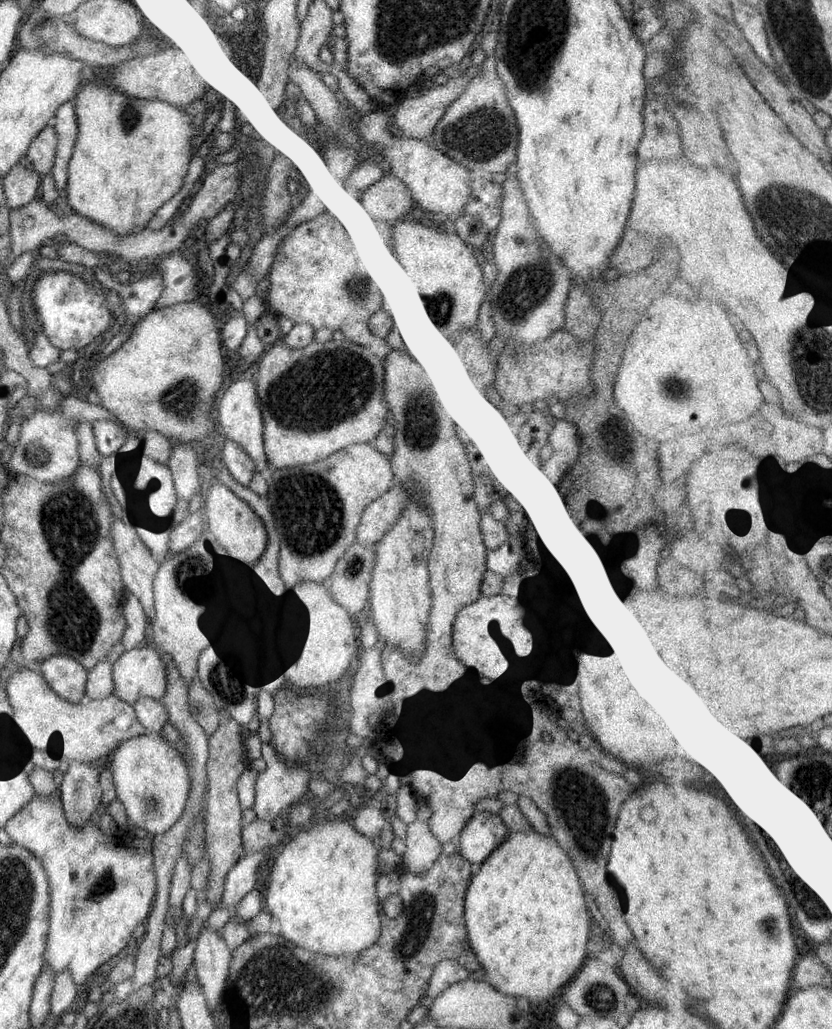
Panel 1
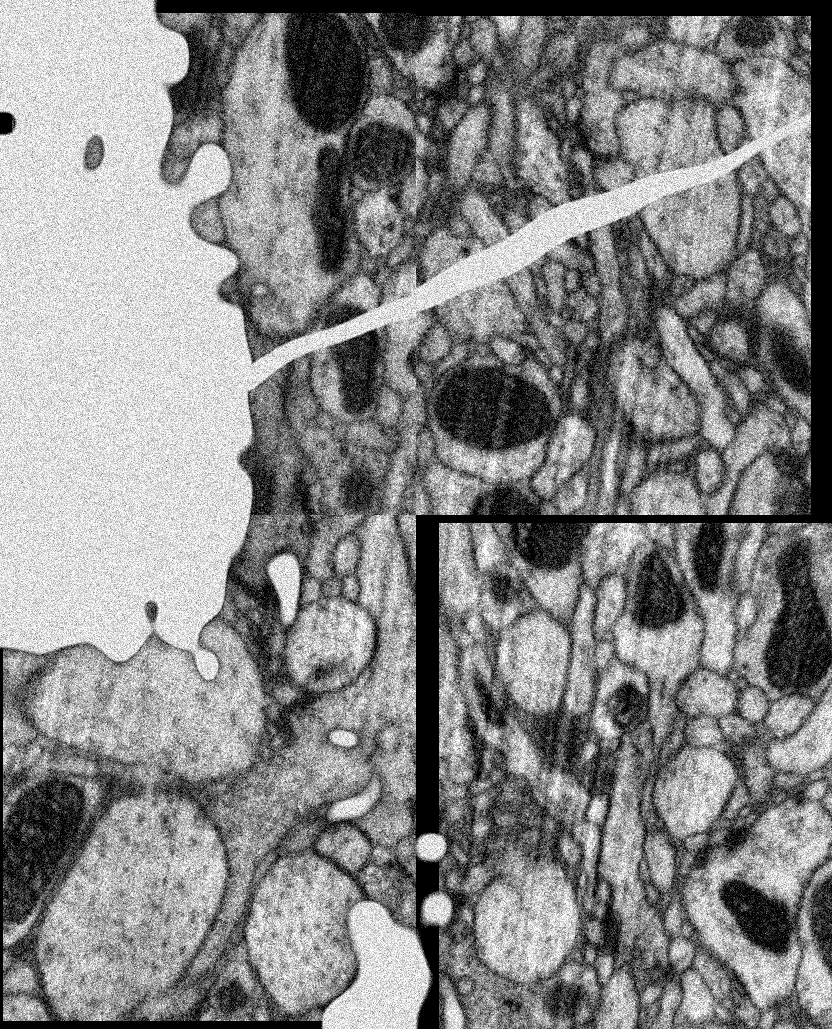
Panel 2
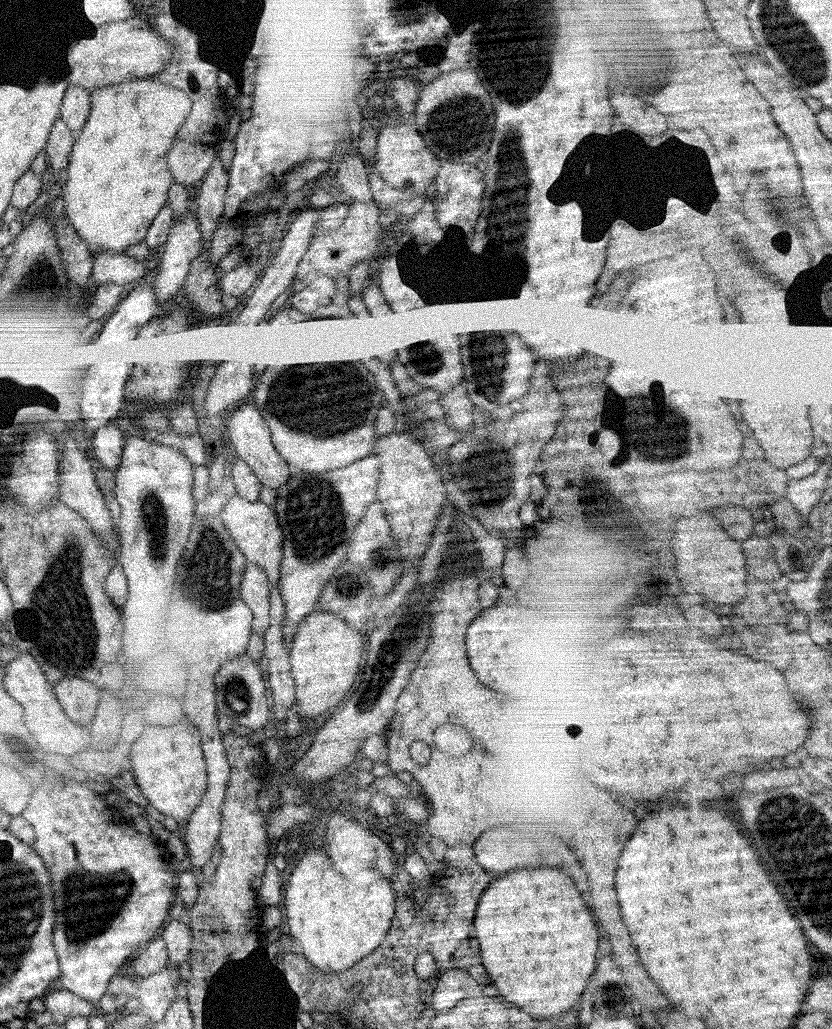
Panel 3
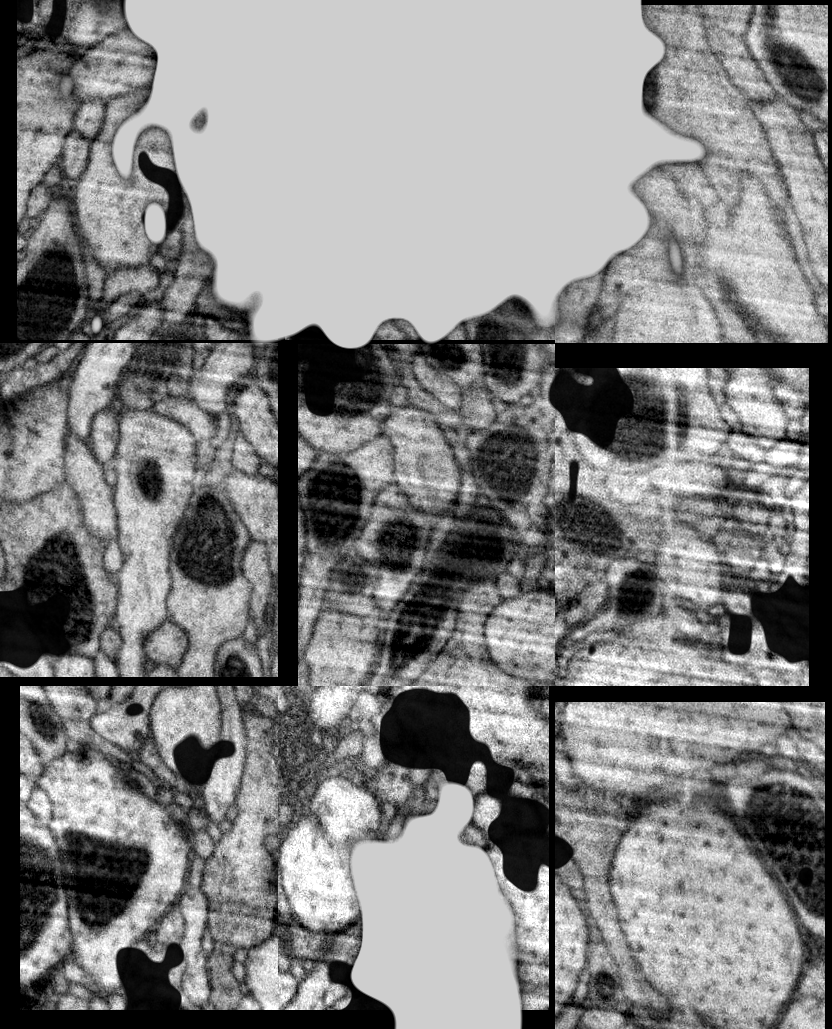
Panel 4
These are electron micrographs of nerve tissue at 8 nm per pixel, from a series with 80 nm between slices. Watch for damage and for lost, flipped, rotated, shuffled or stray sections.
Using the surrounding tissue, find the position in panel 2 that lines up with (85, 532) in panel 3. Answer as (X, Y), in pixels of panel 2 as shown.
(783, 556)

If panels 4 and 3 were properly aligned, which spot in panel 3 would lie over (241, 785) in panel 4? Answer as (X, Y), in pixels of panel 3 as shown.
(222, 821)

